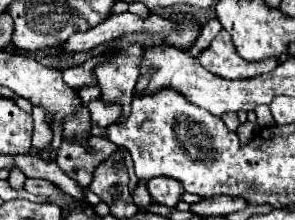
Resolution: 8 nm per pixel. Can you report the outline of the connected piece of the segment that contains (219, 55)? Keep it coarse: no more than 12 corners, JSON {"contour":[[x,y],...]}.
{"contour":[[221,29],[199,55],[207,71],[225,79],[251,79],[277,67],[275,59],[239,59]]}

